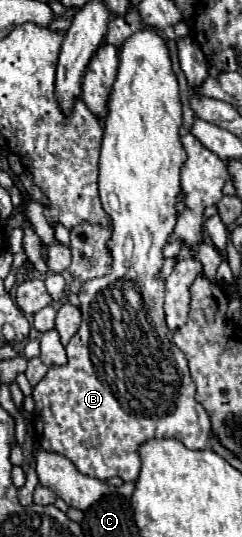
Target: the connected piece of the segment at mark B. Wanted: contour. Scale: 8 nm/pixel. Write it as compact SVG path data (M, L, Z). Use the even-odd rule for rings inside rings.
M139 30L135 32L125 46L119 50L119 72L117 80L113 84L111 96L109 96L109 114L105 118L105 132L103 132L103 148L101 148L101 160L99 160L99 196L103 210L111 218L111 238L109 238L109 254L111 254L111 272L83 282L79 290L79 300L81 300L81 326L77 334L71 338L71 342L65 346L67 350L67 364L63 366L51 366L45 378L37 384L37 404L35 404L35 432L39 438L39 444L47 452L57 452L65 458L69 458L81 474L87 474L91 478L107 480L113 476L123 478L125 482L131 482L137 478L141 469L141 460L137 452L137 446L145 442L147 438L175 438L183 442L189 450L205 450L209 448L209 432L211 432L211 422L203 406L195 400L195 382L189 374L187 368L187 358L185 354L173 344L173 332L169 332L169 326L165 324L165 312L163 312L163 302L165 302L165 282L159 278L161 276L161 266L165 262L163 258L163 248L167 246L167 240L175 228L177 222L177 200L181 194L181 168L187 160L187 154L181 146L179 140L179 126L181 126L181 102L179 102L179 88L177 88L177 78L171 70L171 60L165 42L151 30Z

